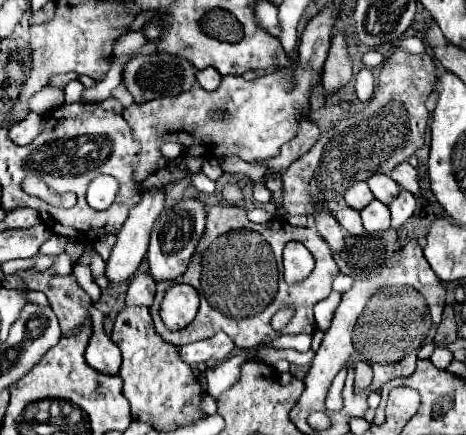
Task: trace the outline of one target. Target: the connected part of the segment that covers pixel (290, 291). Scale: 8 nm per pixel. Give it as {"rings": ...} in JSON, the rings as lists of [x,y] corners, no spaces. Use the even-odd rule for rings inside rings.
{"rings":[[[206,205],[206,229],[204,235],[194,251],[194,259],[190,259],[190,267],[186,275],[182,275],[182,283],[192,285],[200,295],[200,309],[194,317],[194,321],[178,331],[170,331],[164,327],[158,311],[164,297],[164,291],[170,287],[170,283],[158,283],[156,285],[156,299],[150,307],[156,331],[166,339],[168,343],[174,343],[178,347],[208,339],[216,331],[224,331],[230,335],[236,343],[236,347],[252,349],[258,345],[268,345],[276,337],[290,333],[314,333],[314,313],[312,307],[326,299],[332,291],[332,281],[338,275],[338,265],[332,259],[328,243],[310,227],[294,227],[284,219],[272,219],[264,225],[256,225],[246,217],[244,207],[236,205]],[[288,241],[300,241],[316,259],[316,267],[298,285],[288,285],[282,279],[282,249]],[[292,307],[294,317],[292,321],[278,333],[270,327],[272,315],[282,309]]]}

